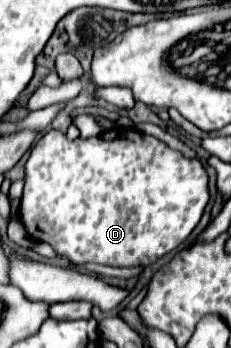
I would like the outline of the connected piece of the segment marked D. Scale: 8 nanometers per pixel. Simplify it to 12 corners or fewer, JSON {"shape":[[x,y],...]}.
{"shape":[[115,125],[47,131],[21,221],[71,263],[147,267],[209,179]]}

